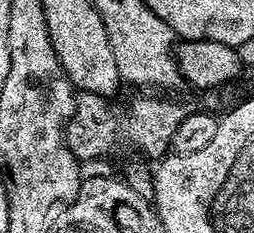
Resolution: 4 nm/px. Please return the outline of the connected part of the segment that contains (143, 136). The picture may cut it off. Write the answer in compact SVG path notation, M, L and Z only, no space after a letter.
M81 92L73 116L65 124L65 144L78 162L104 160L116 148L134 148L145 156L160 158L170 151L179 122L198 111L193 100L168 100L165 94L133 94L129 104L113 104L112 99L94 92Z

